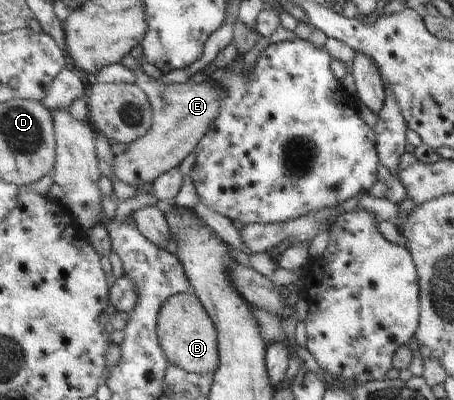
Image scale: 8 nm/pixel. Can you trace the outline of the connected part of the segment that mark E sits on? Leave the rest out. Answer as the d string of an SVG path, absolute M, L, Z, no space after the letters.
M132 54L125 56L121 63L134 72L135 83L147 93L154 112L154 122L150 132L144 138L130 143L128 152L117 155L112 166L116 180L137 188L142 184L152 184L169 170L178 168L186 160L186 156L195 151L214 120L220 116L220 96L218 96L220 86L216 82L162 83L148 76Z

